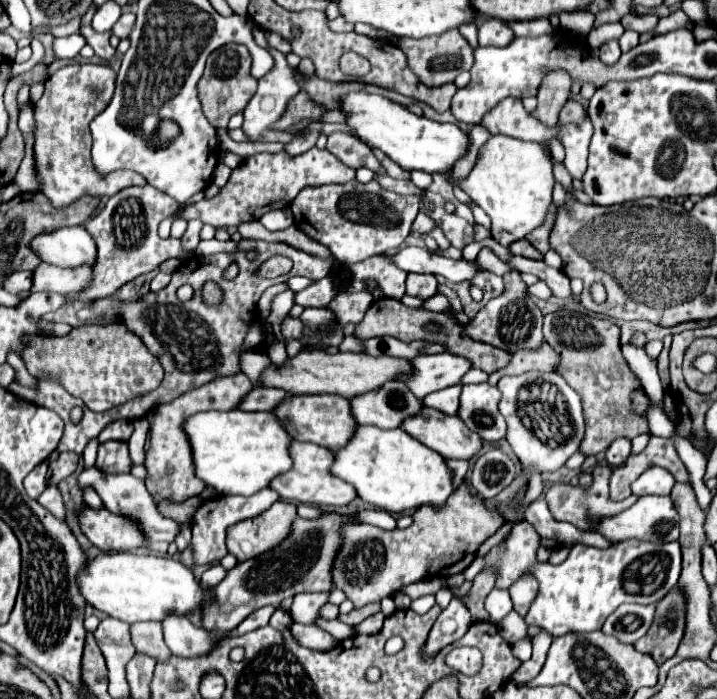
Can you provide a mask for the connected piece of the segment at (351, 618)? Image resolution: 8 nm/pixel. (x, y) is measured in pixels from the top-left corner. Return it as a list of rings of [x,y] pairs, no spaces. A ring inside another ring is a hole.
[[[376,602],[376,604],[368,604],[368,606],[364,606],[364,608],[360,608],[360,610],[354,608],[350,614],[340,614],[338,620],[346,622],[346,624],[350,624],[350,626],[356,626],[356,624],[360,624],[362,620],[366,620],[368,616],[376,614],[376,612],[380,612],[380,602]]]

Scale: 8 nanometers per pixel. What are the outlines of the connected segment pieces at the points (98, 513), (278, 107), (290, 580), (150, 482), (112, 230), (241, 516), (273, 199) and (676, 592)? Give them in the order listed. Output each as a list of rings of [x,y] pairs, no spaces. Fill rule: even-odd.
[[[84,510],[80,516],[82,532],[86,538],[104,552],[120,552],[120,550],[134,550],[144,546],[144,538],[138,526],[122,516],[104,510]]]
[[[254,26],[254,40],[258,42],[258,46],[266,48],[266,50],[274,56],[274,60],[276,60],[274,68],[272,68],[266,76],[260,78],[258,90],[256,90],[254,98],[252,98],[252,100],[248,102],[248,106],[244,108],[244,124],[242,124],[242,130],[244,130],[244,134],[248,136],[250,142],[260,142],[260,140],[262,140],[262,134],[268,132],[270,126],[276,124],[276,122],[284,116],[290,98],[300,92],[300,86],[298,86],[298,82],[296,82],[294,76],[292,76],[292,68],[286,64],[286,56],[284,56],[282,52],[274,50],[274,48],[268,48],[266,38],[264,38],[264,30],[258,28],[258,26]]]
[[[328,512],[318,520],[296,518],[292,534],[280,546],[258,558],[240,562],[226,572],[226,578],[218,586],[212,588],[212,602],[204,606],[204,628],[226,634],[262,606],[278,606],[282,600],[294,598],[294,594],[300,592],[330,592],[330,568],[340,546],[338,528],[344,522],[346,518],[336,512]]]
[[[244,374],[216,378],[200,388],[190,390],[188,394],[182,394],[170,404],[162,404],[148,414],[150,422],[150,448],[146,450],[146,488],[154,496],[154,502],[162,498],[170,498],[174,502],[182,502],[186,498],[198,496],[204,490],[204,482],[196,478],[194,462],[192,462],[192,446],[188,442],[188,436],[184,434],[184,422],[192,414],[204,412],[204,410],[236,410],[240,402],[248,396],[248,390],[252,390],[252,382]]]
[[[130,186],[120,192],[116,192],[108,202],[102,206],[102,210],[88,222],[88,232],[96,240],[98,256],[96,264],[92,268],[94,280],[88,290],[82,292],[82,300],[98,300],[104,296],[110,296],[116,288],[122,284],[134,280],[140,274],[146,274],[154,268],[158,268],[160,262],[168,258],[182,258],[186,252],[182,250],[180,239],[169,238],[164,240],[158,235],[158,224],[174,214],[178,210],[178,202],[152,188],[152,186]]]
[[[264,488],[256,492],[254,496],[216,496],[210,500],[204,500],[200,508],[196,510],[192,518],[192,558],[194,564],[216,564],[220,562],[228,550],[226,550],[226,530],[228,526],[254,518],[268,510],[280,496],[272,488]]]
[[[312,148],[296,158],[278,152],[278,154],[254,154],[242,162],[242,166],[234,168],[228,184],[222,188],[222,192],[212,200],[200,200],[194,204],[188,204],[178,212],[180,220],[202,220],[204,224],[224,228],[224,226],[238,226],[242,222],[258,220],[266,210],[272,208],[284,208],[288,206],[296,194],[304,186],[314,184],[344,184],[356,178],[356,170],[344,166],[334,154],[328,150]]]
[[[674,586],[670,594],[666,594],[656,604],[656,618],[634,648],[644,654],[652,654],[652,658],[662,664],[672,658],[678,650],[678,644],[684,636],[686,628],[686,598],[680,586]]]

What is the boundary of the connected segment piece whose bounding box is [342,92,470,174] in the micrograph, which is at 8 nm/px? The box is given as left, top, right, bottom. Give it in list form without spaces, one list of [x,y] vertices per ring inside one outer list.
[[[348,94],[342,98],[342,110],[348,114],[348,124],[356,128],[356,136],[370,148],[380,148],[404,170],[422,170],[428,174],[450,172],[460,158],[470,150],[470,138],[458,124],[436,122],[426,116],[416,116],[404,106],[390,102],[378,94]]]

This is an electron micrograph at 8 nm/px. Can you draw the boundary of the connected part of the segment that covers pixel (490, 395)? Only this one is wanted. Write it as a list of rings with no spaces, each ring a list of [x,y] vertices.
[[[488,382],[466,384],[462,388],[458,416],[472,432],[478,432],[484,440],[502,440],[506,436],[506,422],[498,410],[498,402],[500,390],[496,386],[490,386]]]

